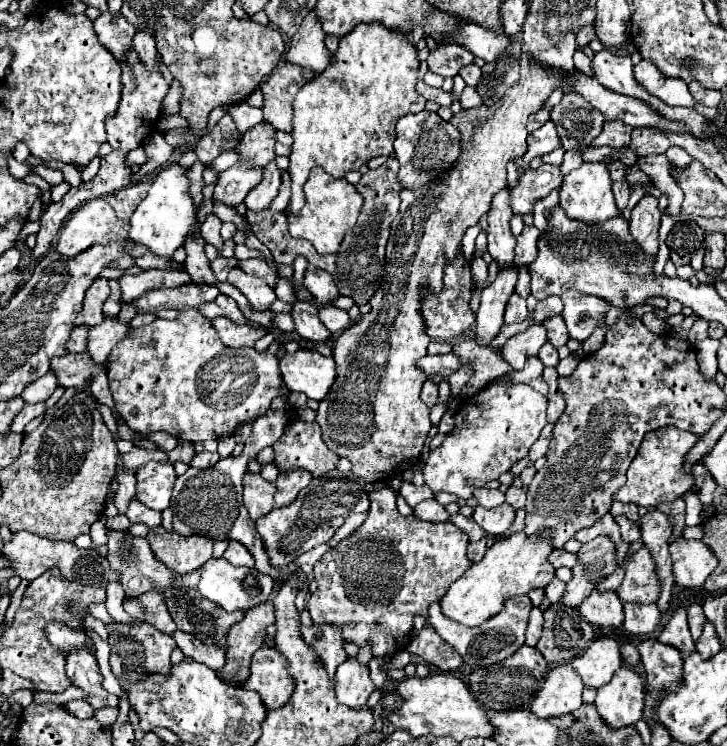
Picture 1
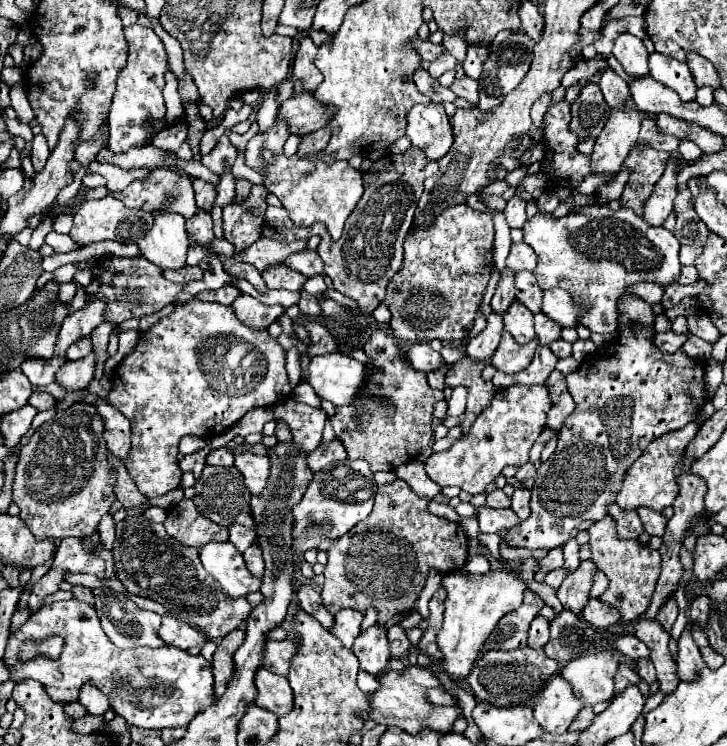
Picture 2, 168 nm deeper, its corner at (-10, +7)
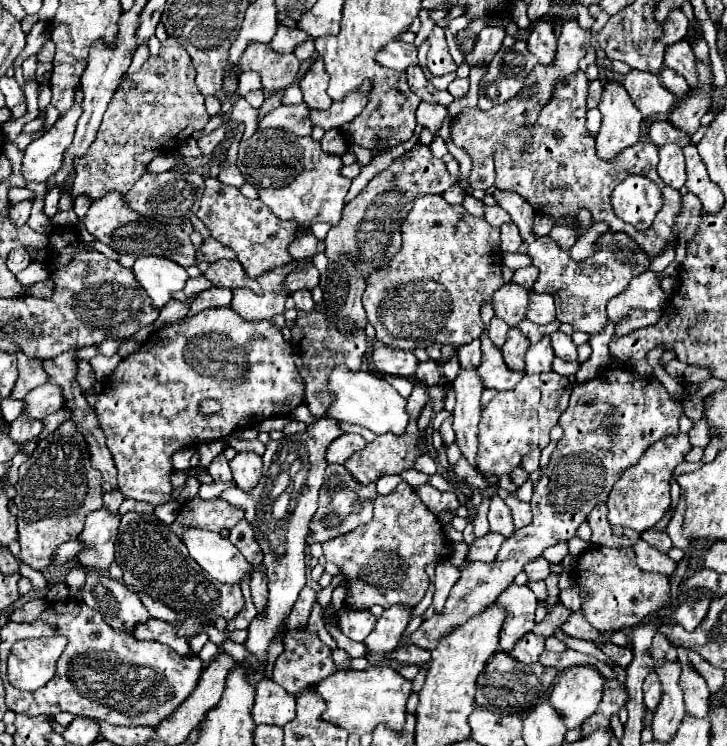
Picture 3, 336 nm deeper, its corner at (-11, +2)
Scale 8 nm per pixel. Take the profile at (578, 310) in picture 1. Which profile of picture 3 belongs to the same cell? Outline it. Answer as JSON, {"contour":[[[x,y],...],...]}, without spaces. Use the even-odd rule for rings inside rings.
{"contour":[[[536,294],[528,296],[528,320],[536,324],[550,324],[556,320],[556,310],[550,294]]]}

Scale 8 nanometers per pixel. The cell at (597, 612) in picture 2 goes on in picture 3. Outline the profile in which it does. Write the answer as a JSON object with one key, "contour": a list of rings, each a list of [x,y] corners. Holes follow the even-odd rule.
{"contour":[[[574,612],[564,624],[562,624],[562,632],[570,638],[580,638],[580,640],[590,640],[590,642],[596,642],[596,638],[600,636],[600,632],[596,628],[592,628],[582,612]]]}

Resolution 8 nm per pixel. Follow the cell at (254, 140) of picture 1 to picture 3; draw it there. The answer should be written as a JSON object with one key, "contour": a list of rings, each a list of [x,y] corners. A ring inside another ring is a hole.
{"contour":[[[364,82],[364,86],[356,90],[356,94],[348,94],[348,98],[332,102],[330,110],[312,110],[310,112],[312,124],[330,130],[340,128],[344,122],[352,122],[352,118],[356,118],[356,114],[360,114],[360,110],[364,110],[364,106],[368,104],[368,90],[372,90],[372,86]]]}

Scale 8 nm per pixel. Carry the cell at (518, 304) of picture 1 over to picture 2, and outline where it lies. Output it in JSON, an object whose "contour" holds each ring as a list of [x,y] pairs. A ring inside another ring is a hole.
{"contour":[[[517,299],[511,303],[511,309],[507,309],[507,313],[503,315],[503,323],[505,323],[505,329],[521,345],[523,343],[529,343],[535,337],[533,313],[525,305],[519,305]]]}

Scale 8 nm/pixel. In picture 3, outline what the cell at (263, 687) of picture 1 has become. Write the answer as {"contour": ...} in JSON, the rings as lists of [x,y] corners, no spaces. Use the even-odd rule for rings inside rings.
{"contour":[[[260,680],[256,684],[256,704],[252,710],[256,724],[284,726],[296,714],[296,700],[284,688],[272,680]]]}

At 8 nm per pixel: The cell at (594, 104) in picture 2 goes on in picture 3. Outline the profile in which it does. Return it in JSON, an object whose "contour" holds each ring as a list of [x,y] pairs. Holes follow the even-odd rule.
{"contour":[[[594,80],[588,84],[588,108],[596,108],[602,96],[602,82]]]}

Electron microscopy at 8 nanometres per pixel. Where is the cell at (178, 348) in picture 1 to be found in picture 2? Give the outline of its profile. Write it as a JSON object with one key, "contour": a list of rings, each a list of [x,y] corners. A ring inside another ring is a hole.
{"contour":[[[197,297],[175,305],[169,317],[159,319],[149,331],[139,335],[135,351],[121,361],[113,375],[113,389],[109,393],[109,405],[119,409],[131,419],[131,453],[125,463],[139,491],[153,499],[175,489],[181,481],[181,469],[177,465],[179,439],[183,435],[217,437],[221,431],[235,425],[247,411],[275,403],[291,396],[289,378],[285,373],[285,351],[267,333],[245,327],[235,319],[231,307],[219,303],[203,303]]]}

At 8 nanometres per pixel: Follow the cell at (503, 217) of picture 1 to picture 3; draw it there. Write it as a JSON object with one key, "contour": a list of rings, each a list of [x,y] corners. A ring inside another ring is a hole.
{"contour":[[[492,318],[490,330],[488,330],[488,338],[492,340],[494,346],[502,348],[502,344],[506,342],[506,332],[508,332],[508,326],[500,318]]]}

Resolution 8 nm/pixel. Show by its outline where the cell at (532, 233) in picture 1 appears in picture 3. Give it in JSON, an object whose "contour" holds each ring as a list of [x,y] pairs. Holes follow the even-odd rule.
{"contour":[[[526,266],[526,268],[518,268],[512,282],[516,282],[518,286],[524,286],[526,290],[534,288],[534,282],[538,278],[538,270],[534,266]]]}

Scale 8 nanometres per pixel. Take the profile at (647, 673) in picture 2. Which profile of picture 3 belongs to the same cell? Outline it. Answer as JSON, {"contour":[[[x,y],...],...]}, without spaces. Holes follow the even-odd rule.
{"contour":[[[654,672],[648,674],[648,678],[644,680],[644,706],[648,710],[656,710],[658,704],[660,704],[660,698],[662,698],[662,686],[660,686],[660,680]]]}

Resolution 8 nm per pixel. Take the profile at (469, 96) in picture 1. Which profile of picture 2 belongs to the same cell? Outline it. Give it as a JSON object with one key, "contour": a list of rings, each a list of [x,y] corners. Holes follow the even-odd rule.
{"contour":[[[461,77],[461,79],[455,79],[453,85],[449,87],[457,97],[463,97],[467,99],[471,105],[477,105],[479,103],[479,85],[475,79],[471,77]]]}

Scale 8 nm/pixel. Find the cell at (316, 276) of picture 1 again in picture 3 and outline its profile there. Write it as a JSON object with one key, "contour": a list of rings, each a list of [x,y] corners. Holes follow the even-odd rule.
{"contour":[[[206,178],[202,204],[196,216],[210,230],[212,238],[236,252],[236,260],[244,266],[248,278],[258,278],[262,272],[284,266],[292,260],[288,254],[288,245],[294,240],[299,225],[276,218],[268,210],[268,206],[264,206],[260,200],[250,200],[242,196],[240,190],[234,186],[226,186],[216,178]]]}

